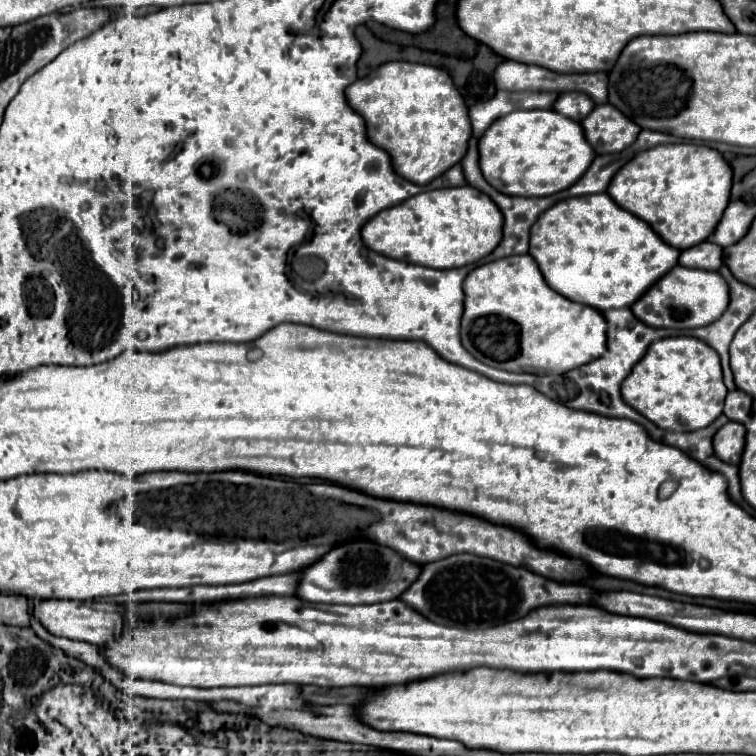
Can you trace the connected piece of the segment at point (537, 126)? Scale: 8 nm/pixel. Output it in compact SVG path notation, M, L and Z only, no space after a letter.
M517 110L495 120L479 140L479 166L485 180L509 196L551 196L567 190L595 160L583 128L553 110Z

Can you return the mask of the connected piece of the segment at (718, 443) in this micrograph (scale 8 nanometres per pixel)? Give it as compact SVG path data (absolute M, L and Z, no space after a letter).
M727 422L713 436L715 454L727 464L739 464L745 446L745 428L739 422Z

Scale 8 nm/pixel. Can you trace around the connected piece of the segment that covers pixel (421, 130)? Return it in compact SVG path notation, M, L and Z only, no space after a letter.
M385 62L367 78L353 82L345 94L349 106L365 118L371 142L389 152L395 172L405 180L429 184L463 160L471 138L471 120L463 98L443 68Z

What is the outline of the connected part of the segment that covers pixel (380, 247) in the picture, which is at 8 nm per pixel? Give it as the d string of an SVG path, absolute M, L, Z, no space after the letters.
M473 186L421 192L399 206L387 208L361 228L367 248L387 258L427 268L461 268L491 254L503 238L503 214L497 204Z

